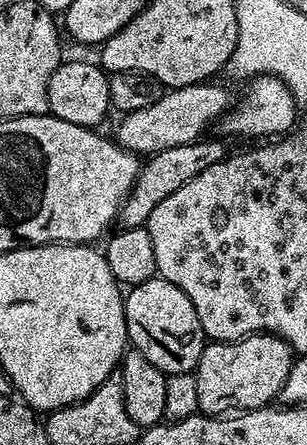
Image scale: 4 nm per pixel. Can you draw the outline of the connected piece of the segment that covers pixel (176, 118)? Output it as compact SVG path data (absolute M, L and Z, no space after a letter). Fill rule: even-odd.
M216 81L197 82L193 86L178 86L176 88L166 89L162 98L155 100L151 108L139 108L139 112L131 112L120 119L121 123L117 126L115 140L124 150L138 156L148 156L163 152L163 148L179 148L179 144L191 144L197 141L206 133L209 125L216 123L224 115L225 111L230 109L231 97L221 86L216 86Z

